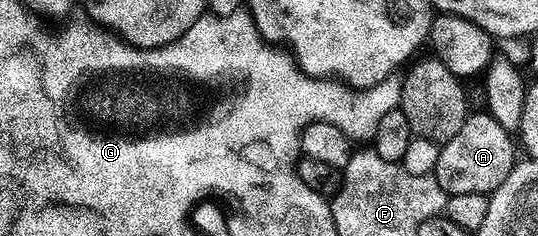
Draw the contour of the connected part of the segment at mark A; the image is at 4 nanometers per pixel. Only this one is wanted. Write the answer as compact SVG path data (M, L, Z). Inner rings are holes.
M480 110L476 116L475 113L468 115L465 126L461 126L461 130L457 130L457 134L440 147L434 178L448 196L493 193L501 182L505 182L517 163L514 143L512 133L507 132L486 111Z

